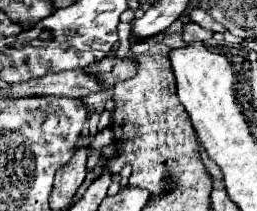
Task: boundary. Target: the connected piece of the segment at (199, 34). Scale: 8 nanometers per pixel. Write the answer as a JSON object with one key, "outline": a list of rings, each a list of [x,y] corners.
{"outline":[[[185,22],[185,26],[183,26],[183,40],[185,42],[195,42],[195,40],[205,42],[211,36],[213,36],[213,30],[205,30],[195,22]]]}

